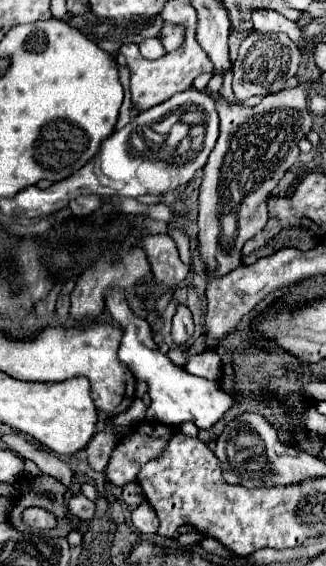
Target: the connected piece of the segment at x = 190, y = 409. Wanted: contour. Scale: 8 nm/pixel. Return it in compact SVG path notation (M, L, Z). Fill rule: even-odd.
M110 291L106 299L108 299L108 311L112 319L120 325L124 333L118 349L118 359L132 371L136 381L144 381L148 385L150 407L148 407L146 419L168 427L178 427L184 421L192 421L198 425L198 429L210 429L230 409L232 397L216 381L196 377L188 373L184 367L178 367L176 363L172 363L168 355L162 353L160 347L154 343L150 321L136 315L128 307L122 291Z

